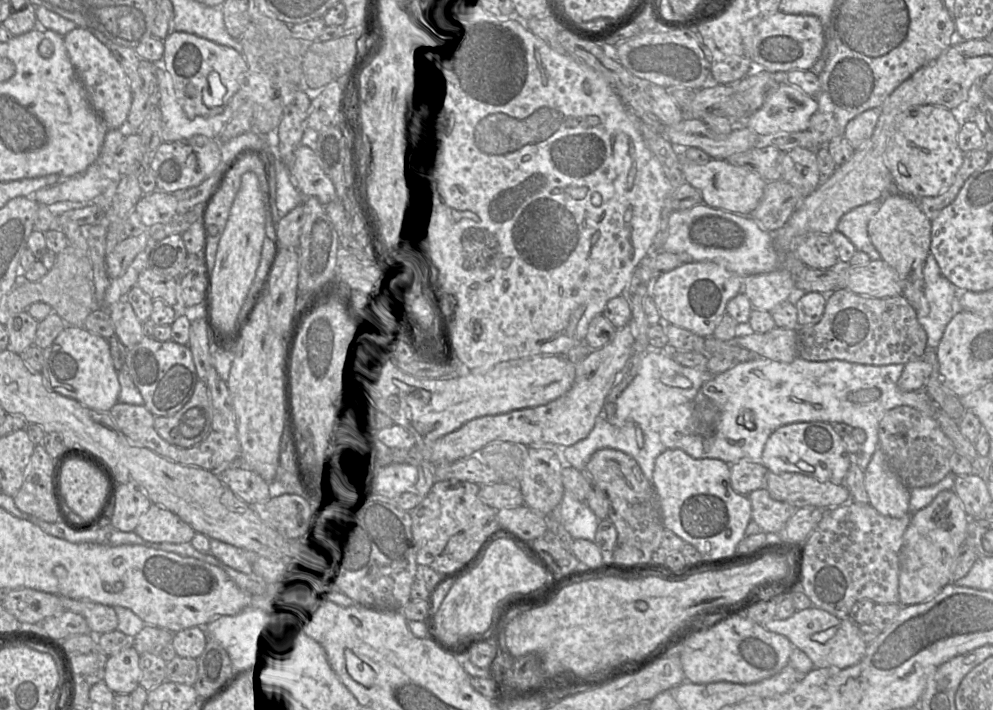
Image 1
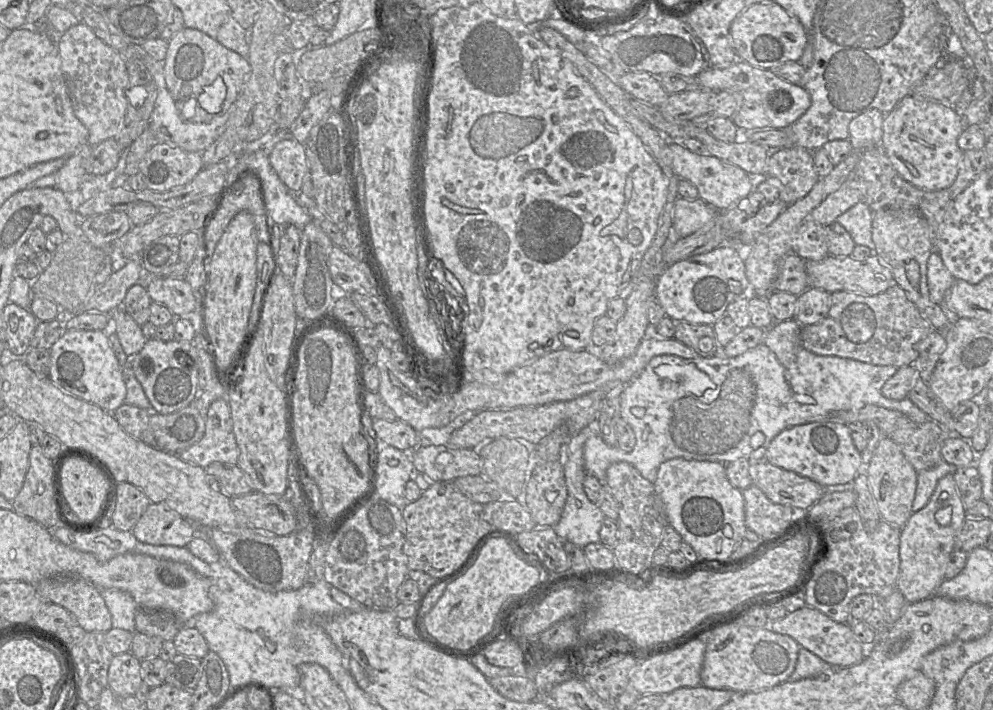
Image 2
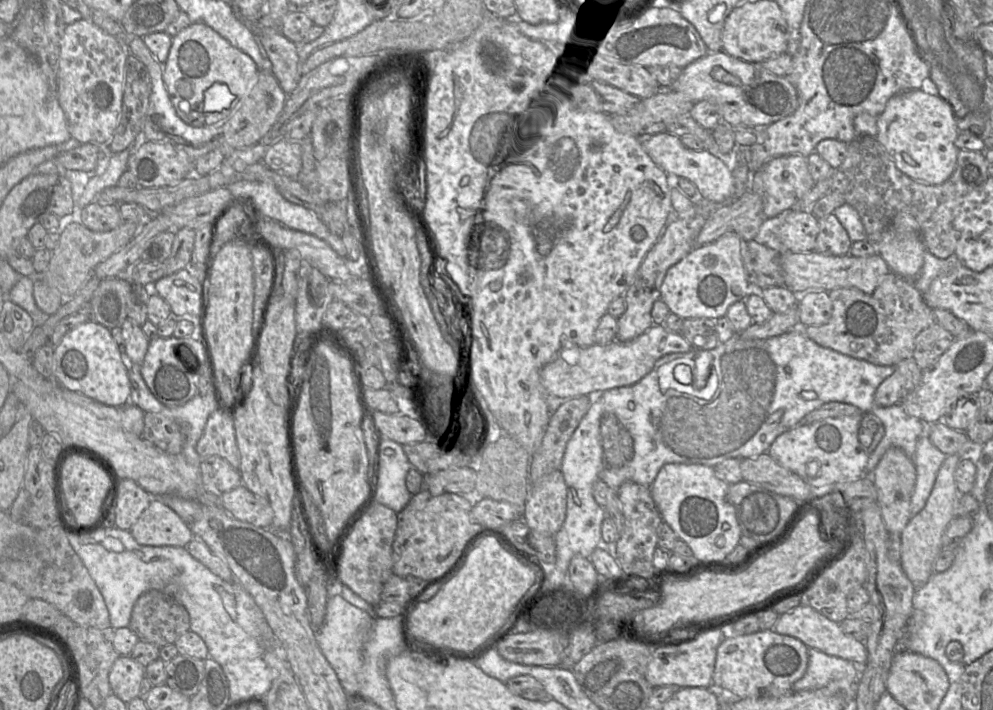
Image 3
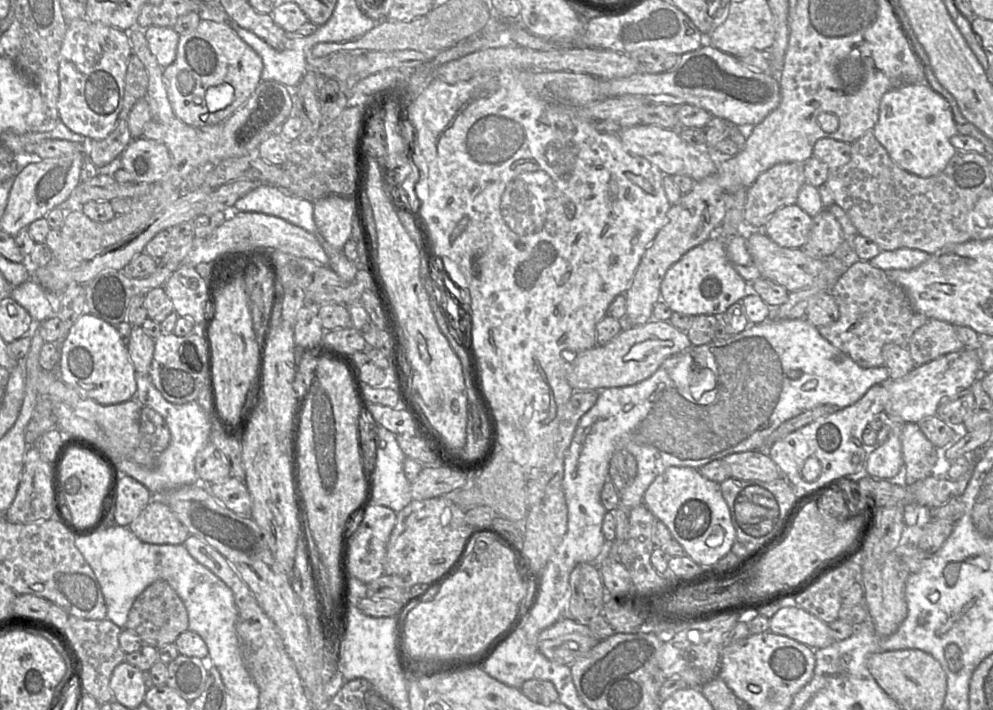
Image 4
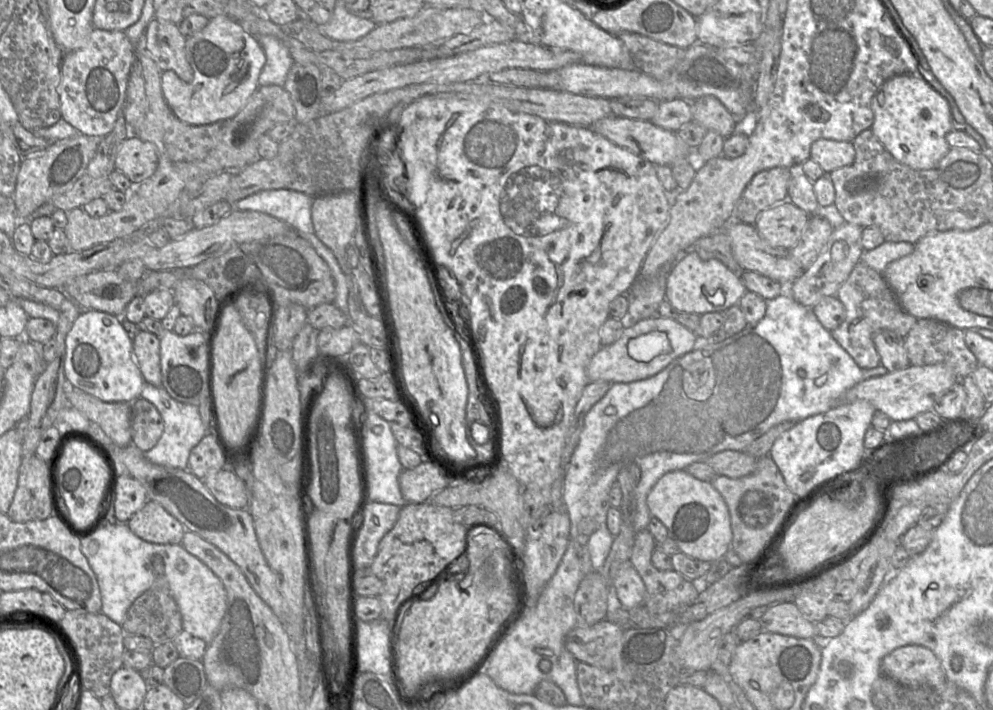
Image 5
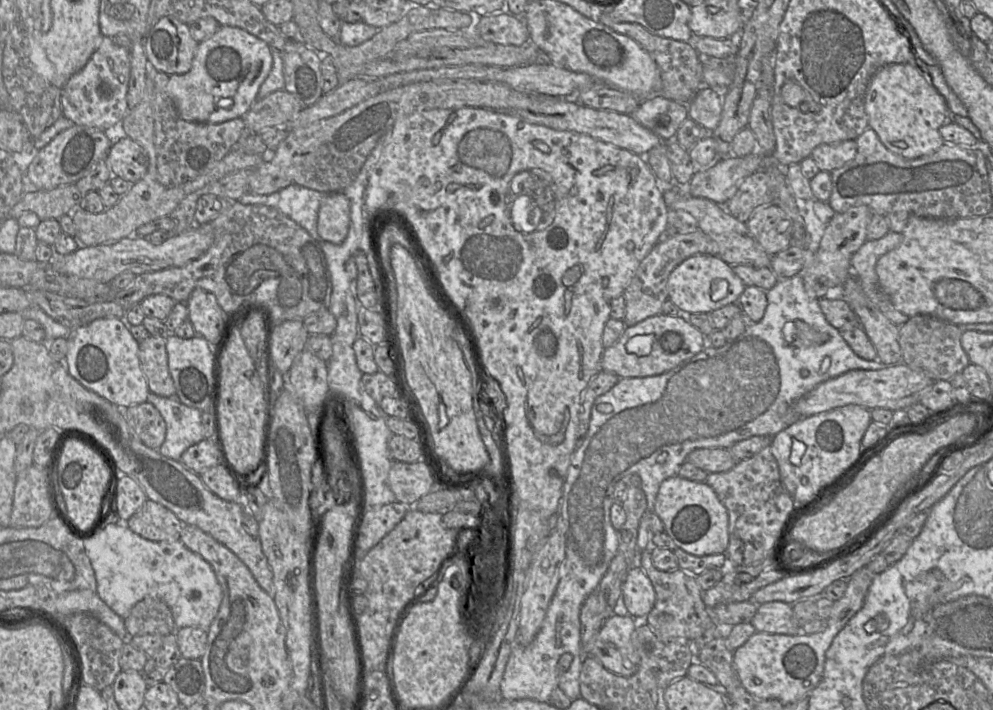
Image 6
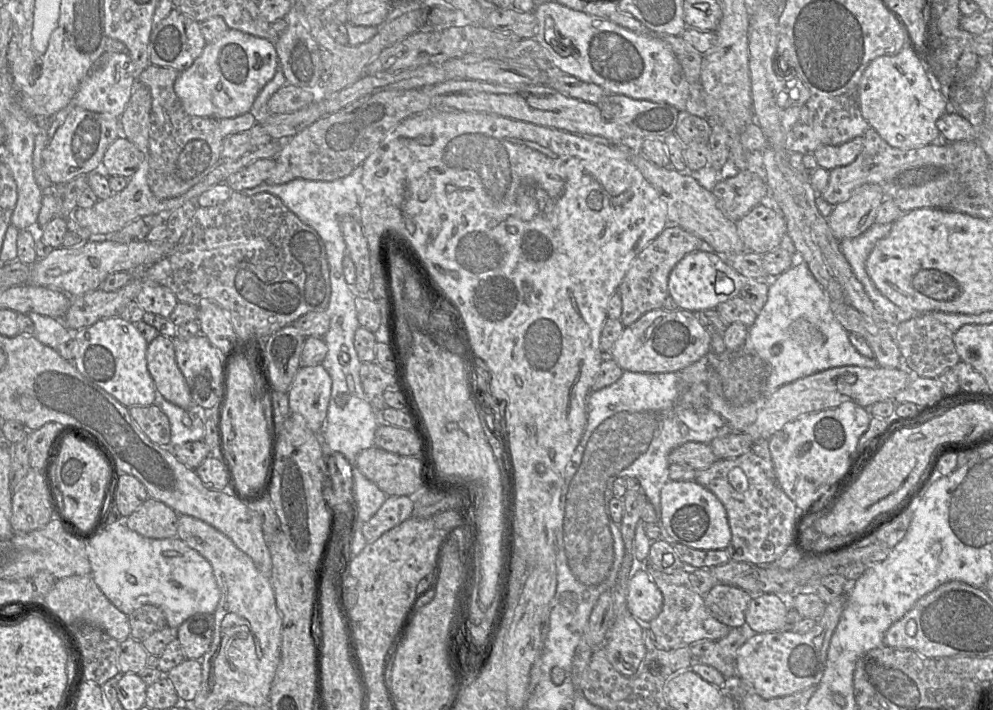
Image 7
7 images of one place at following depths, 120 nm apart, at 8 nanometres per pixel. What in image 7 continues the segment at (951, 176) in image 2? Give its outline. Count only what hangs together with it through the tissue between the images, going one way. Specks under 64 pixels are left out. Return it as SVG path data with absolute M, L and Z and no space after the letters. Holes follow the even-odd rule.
M906 34L908 44L894 56L879 56L872 60L859 81L858 93L860 109L864 119L890 146L903 150L916 149L941 139L936 121L946 113L946 101L940 92L940 84L930 72L923 59L927 58L921 48L920 55L911 45L910 34Z

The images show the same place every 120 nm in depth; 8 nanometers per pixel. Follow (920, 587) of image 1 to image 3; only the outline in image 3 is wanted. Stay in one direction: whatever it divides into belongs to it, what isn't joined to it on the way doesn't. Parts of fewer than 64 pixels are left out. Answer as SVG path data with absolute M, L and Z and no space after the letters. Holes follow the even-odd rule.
M957 454L949 455L942 463L932 492L924 508L911 518L901 532L901 561L903 571L916 588L925 585L933 574L933 565L943 550L942 537L954 516L954 504L959 497L955 484L955 471L960 462Z

